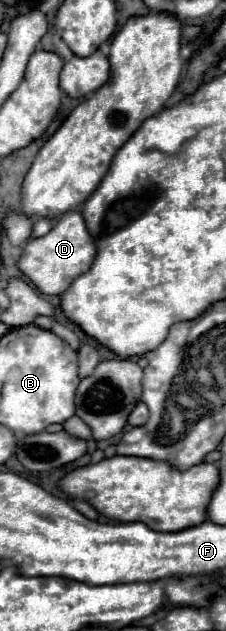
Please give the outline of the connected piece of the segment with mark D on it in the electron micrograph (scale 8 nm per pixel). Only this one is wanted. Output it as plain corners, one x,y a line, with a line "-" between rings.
72,210
64,214
46,236
26,242
26,246
22,248
22,256
18,260
18,268
36,284
36,288
42,294
52,296
66,292
72,280
92,266
94,256
96,244
86,228
86,222
78,210

